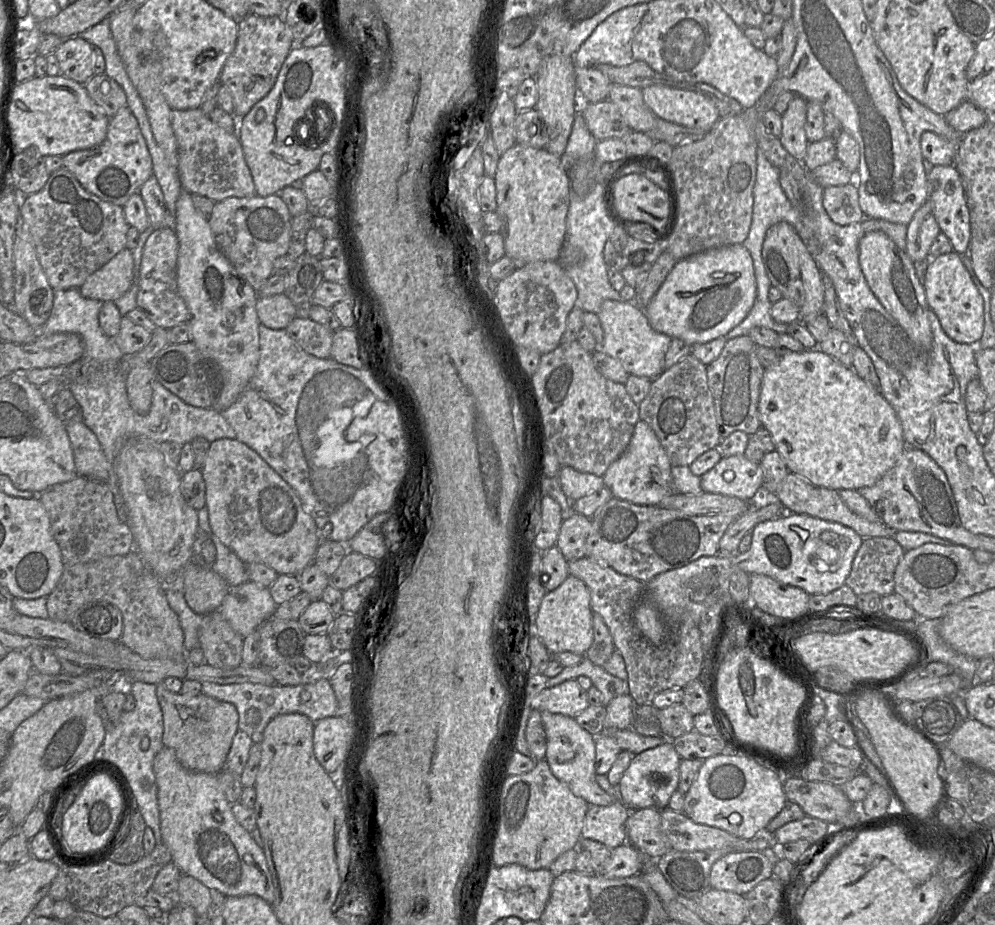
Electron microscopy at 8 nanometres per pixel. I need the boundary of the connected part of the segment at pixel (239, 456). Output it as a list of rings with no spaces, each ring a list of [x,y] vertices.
[[[222,438],[210,443],[200,469],[205,482],[205,506],[215,536],[244,563],[262,563],[277,574],[298,576],[314,560],[320,536],[313,518],[301,505],[295,490],[254,450],[237,439]]]

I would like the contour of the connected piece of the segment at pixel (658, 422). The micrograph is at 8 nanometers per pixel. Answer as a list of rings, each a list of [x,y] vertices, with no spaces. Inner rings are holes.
[[[691,353],[652,379],[647,396],[639,404],[640,420],[646,422],[656,434],[672,466],[690,466],[704,452],[721,442],[718,432],[714,401],[707,383],[706,365]]]

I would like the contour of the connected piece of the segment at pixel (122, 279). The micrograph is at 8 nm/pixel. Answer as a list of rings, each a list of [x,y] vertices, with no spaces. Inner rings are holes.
[[[125,248],[88,276],[79,292],[85,298],[114,302],[130,288],[133,269],[132,250]]]

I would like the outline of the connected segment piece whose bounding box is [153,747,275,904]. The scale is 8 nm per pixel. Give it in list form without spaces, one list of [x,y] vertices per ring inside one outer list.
[[[163,747],[154,757],[153,771],[162,841],[181,873],[226,896],[257,895],[272,904],[275,888],[264,850],[236,821],[217,775],[187,770],[177,760],[175,751],[168,747]]]

